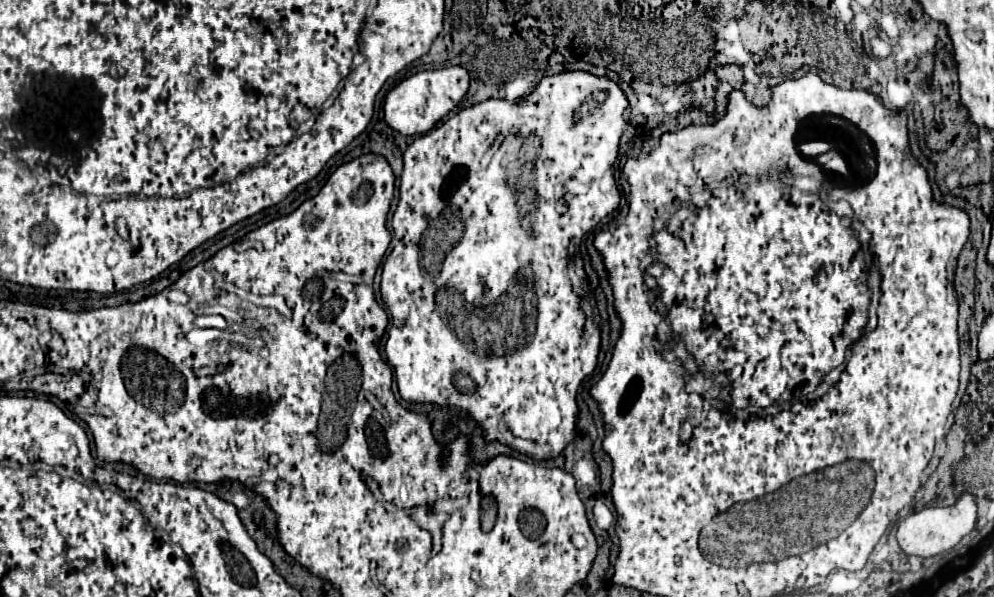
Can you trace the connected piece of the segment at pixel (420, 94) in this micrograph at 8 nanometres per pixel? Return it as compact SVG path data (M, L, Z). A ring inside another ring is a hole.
M461 66L417 72L411 78L405 78L386 95L383 105L384 120L393 130L404 136L429 132L443 116L447 116L461 102L467 88L469 88L469 74Z

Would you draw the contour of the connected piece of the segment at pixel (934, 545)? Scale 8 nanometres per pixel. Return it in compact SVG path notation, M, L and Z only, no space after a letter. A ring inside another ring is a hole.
M963 494L949 508L925 508L921 512L907 516L897 528L897 540L905 554L919 556L919 558L931 558L945 550L955 548L961 542L961 538L973 530L975 520L977 520L977 506L973 502L973 496Z

